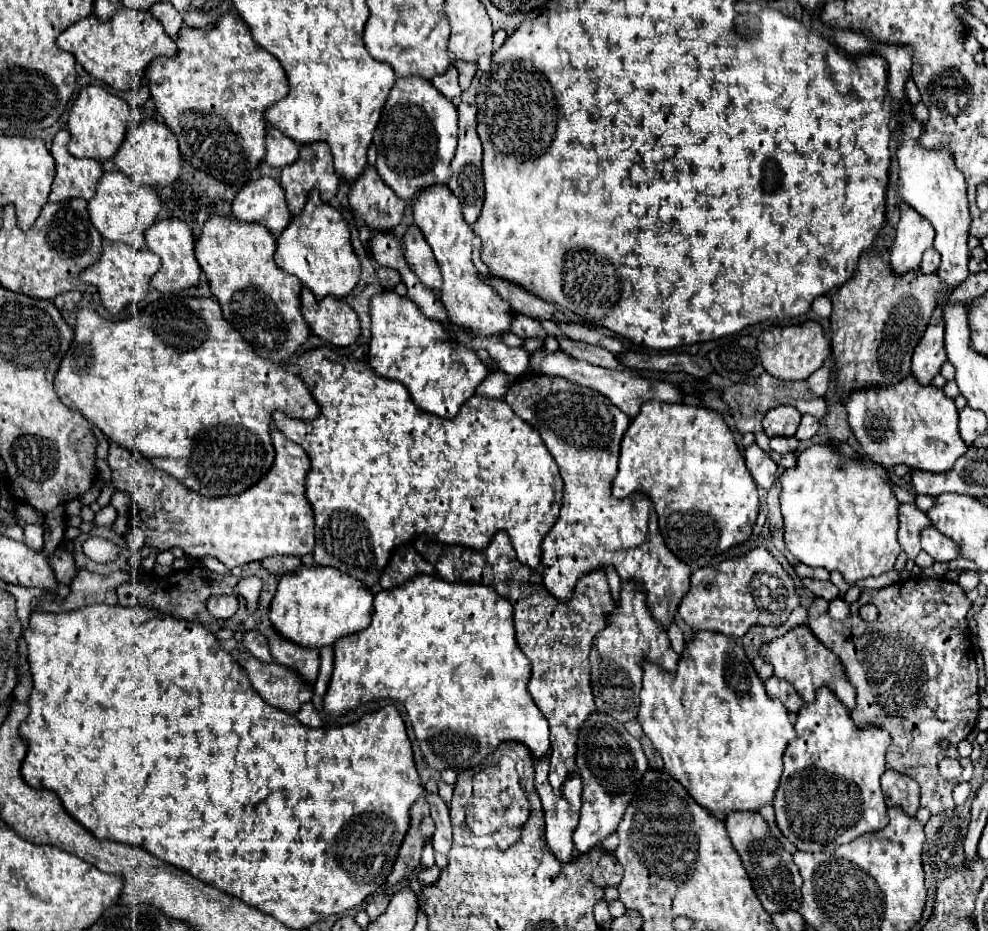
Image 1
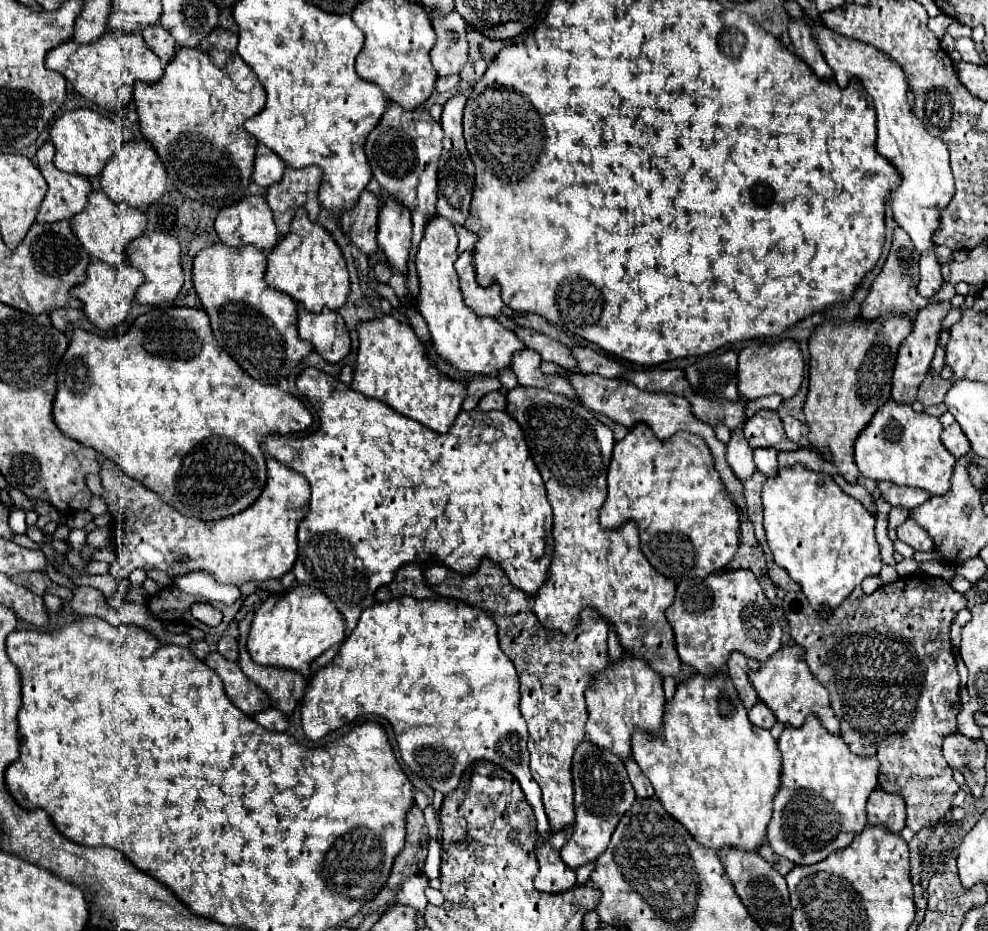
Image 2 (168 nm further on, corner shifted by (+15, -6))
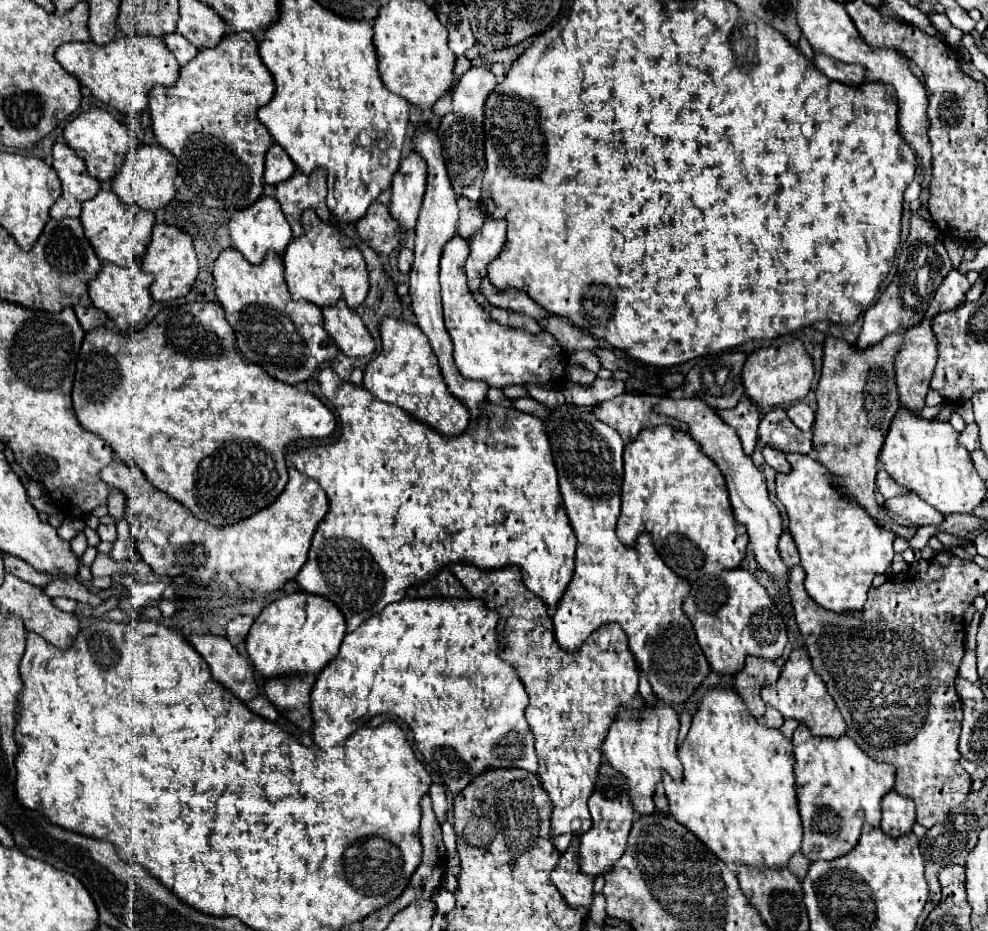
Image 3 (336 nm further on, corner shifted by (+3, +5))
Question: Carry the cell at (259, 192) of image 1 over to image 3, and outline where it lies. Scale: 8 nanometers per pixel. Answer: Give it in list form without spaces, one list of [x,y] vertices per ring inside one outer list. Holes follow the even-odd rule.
[[[261,195],[253,205],[235,211],[229,221],[229,233],[233,247],[241,251],[251,263],[261,263],[267,251],[281,253],[291,241],[291,229],[289,223],[285,221],[285,215],[281,213],[281,207],[277,205],[275,197],[267,197],[267,195]]]

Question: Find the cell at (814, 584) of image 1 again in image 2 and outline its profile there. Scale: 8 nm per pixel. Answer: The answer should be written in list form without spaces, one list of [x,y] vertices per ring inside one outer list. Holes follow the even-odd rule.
[[[767,562],[767,574],[769,574],[769,578],[773,580],[773,584],[777,584],[777,586],[781,586],[785,592],[791,592],[791,590],[799,590],[799,586],[789,578],[789,574],[785,572],[785,568],[781,568],[781,566],[777,566],[775,562]]]

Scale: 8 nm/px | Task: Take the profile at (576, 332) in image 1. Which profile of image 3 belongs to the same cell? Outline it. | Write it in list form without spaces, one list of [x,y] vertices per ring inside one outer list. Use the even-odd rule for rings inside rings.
[[[487,279],[481,283],[481,293],[495,307],[503,307],[503,309],[509,309],[509,311],[525,313],[525,315],[529,315],[529,317],[533,317],[537,321],[551,315],[543,307],[539,307],[537,303],[533,303],[533,299],[529,299],[525,293],[515,291],[515,289],[497,289]]]

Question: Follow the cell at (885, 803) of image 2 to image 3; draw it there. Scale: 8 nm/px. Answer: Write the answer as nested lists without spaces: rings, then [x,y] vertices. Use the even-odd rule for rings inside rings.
[[[889,791],[881,801],[881,811],[883,811],[881,829],[887,835],[899,837],[911,831],[915,823],[915,803],[909,797],[899,795],[897,791]]]

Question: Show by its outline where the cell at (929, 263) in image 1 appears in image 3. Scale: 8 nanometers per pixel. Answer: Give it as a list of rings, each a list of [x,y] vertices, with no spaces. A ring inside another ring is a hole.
[[[957,269],[949,271],[949,275],[939,285],[925,317],[935,317],[941,311],[949,311],[949,309],[955,309],[955,307],[963,305],[965,303],[965,293],[969,289],[971,289],[971,283],[967,281],[965,275],[961,275]]]

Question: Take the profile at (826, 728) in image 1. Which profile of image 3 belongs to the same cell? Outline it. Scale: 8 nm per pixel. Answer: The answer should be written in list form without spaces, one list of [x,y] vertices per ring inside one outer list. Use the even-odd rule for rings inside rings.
[[[799,723],[793,733],[793,753],[795,753],[795,777],[797,777],[797,799],[799,799],[799,815],[803,821],[803,841],[801,851],[809,861],[819,859],[835,859],[853,849],[857,845],[863,823],[871,823],[873,827],[881,821],[881,799],[885,793],[893,789],[895,769],[889,763],[877,763],[869,755],[865,755],[853,739],[847,735],[839,739],[831,737],[815,737],[807,725]]]

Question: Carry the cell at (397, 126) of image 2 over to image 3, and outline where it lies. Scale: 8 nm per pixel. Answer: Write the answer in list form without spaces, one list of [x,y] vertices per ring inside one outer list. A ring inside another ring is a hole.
[[[425,123],[415,125],[415,133],[411,139],[413,151],[417,155],[421,155],[427,163],[427,191],[425,191],[425,203],[421,207],[419,213],[419,221],[415,227],[415,259],[409,271],[409,295],[411,295],[411,307],[413,313],[417,317],[417,325],[421,327],[421,331],[427,335],[437,359],[439,359],[439,367],[443,373],[443,379],[449,387],[449,391],[453,391],[455,397],[459,397],[461,401],[465,401],[467,409],[471,409],[471,417],[475,419],[479,415],[479,403],[485,401],[487,395],[487,385],[485,381],[473,381],[467,377],[461,377],[461,373],[457,373],[457,367],[453,365],[453,345],[451,345],[451,337],[445,329],[443,323],[443,309],[441,309],[441,295],[439,295],[439,255],[441,249],[445,245],[445,241],[449,241],[449,237],[453,237],[457,233],[457,203],[455,203],[455,193],[453,187],[449,183],[449,175],[447,175],[447,167],[443,161],[443,147],[441,141],[437,137],[437,129],[429,129]]]

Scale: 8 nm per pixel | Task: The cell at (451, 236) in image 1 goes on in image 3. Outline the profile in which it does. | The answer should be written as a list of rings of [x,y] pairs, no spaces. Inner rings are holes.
[[[461,235],[451,237],[441,253],[441,297],[445,311],[445,327],[453,341],[453,359],[463,377],[483,379],[489,387],[525,385],[525,383],[553,383],[563,385],[565,353],[557,345],[557,339],[545,331],[529,333],[509,325],[499,325],[491,315],[475,301],[465,277],[465,261],[469,255],[469,241]]]

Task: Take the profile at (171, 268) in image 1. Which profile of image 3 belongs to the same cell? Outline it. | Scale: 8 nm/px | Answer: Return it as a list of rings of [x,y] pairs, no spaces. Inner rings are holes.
[[[155,225],[141,267],[155,277],[151,285],[151,297],[155,301],[185,297],[197,277],[197,257],[193,249],[193,237],[173,225]]]

